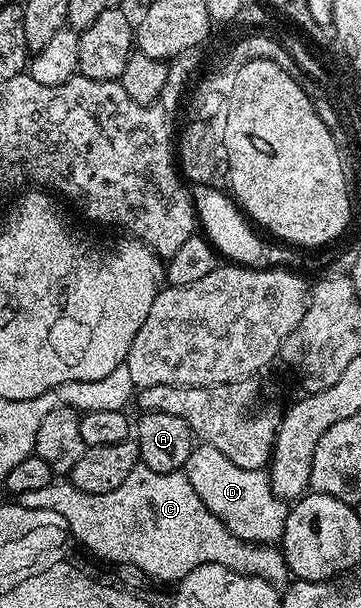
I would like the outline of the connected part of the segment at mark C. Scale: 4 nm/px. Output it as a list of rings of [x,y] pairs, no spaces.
[[[139,462],[132,474],[128,474],[128,478],[124,478],[124,482],[116,486],[116,490],[108,490],[108,494],[84,494],[84,490],[80,490],[75,484],[55,482],[44,486],[44,490],[28,490],[20,497],[20,503],[26,508],[36,510],[56,510],[56,514],[60,514],[60,518],[68,522],[75,541],[87,553],[95,552],[100,559],[111,560],[114,564],[131,564],[154,580],[177,582],[183,580],[192,570],[196,570],[196,566],[205,564],[228,566],[230,570],[236,570],[245,576],[264,578],[275,586],[285,585],[290,576],[290,567],[286,565],[286,559],[277,547],[246,543],[234,536],[224,522],[214,516],[201,501],[200,495],[196,494],[182,470],[157,472]]]

